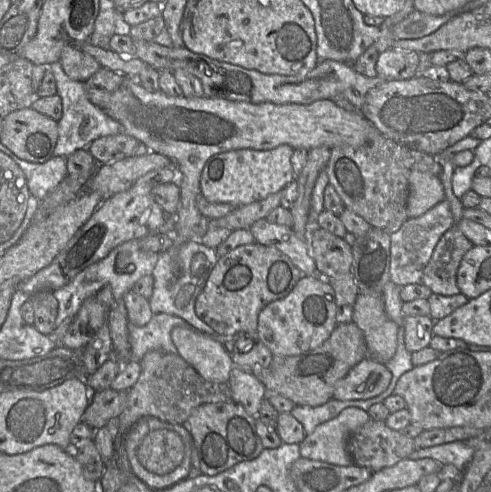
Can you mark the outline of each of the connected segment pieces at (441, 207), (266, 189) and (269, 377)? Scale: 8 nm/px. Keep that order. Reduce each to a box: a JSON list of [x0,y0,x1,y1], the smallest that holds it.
[[390,199,454,287],[200,144,295,207],[249,323,369,407]]

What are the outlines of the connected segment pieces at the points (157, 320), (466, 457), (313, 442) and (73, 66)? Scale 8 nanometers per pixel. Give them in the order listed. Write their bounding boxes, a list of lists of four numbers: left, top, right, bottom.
[[128,313,193,362],[407,442,475,472],[299,408,370,466],[59,45,102,82]]

